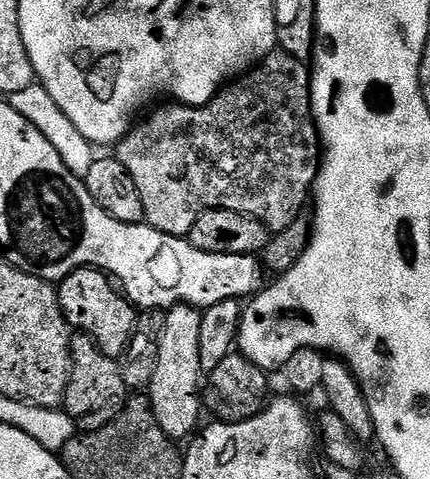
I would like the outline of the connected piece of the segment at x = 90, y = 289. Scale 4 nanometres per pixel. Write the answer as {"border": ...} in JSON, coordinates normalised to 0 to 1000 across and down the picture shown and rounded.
{"border":[[[219,557],[177,559],[163,568],[149,585],[135,587],[137,643],[147,649],[144,666],[184,685],[186,695],[200,697],[249,739],[267,739],[267,733],[293,729],[307,708],[305,691],[314,685],[316,645],[302,633],[293,635],[272,612],[258,603],[260,587],[247,566],[233,568]]]}

